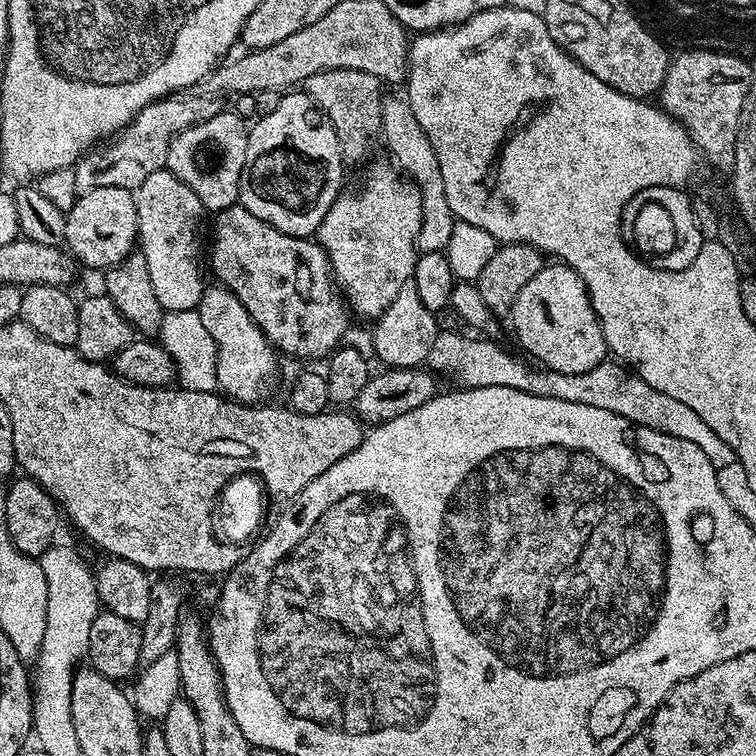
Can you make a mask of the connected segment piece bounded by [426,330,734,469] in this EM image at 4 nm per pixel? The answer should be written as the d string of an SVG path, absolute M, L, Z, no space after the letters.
M437 331L434 346L430 346L427 367L432 367L433 369L429 369L436 374L445 372L448 376L456 376L457 382L460 383L457 385L461 389L506 386L535 396L553 396L566 402L579 402L586 406L610 410L631 420L637 426L656 428L667 436L677 436L686 442L694 442L694 446L698 446L698 450L702 450L702 454L710 458L716 469L726 466L734 458L732 448L726 446L726 442L722 442L722 438L718 438L714 430L710 430L710 426L706 426L706 422L702 422L702 418L698 418L698 414L690 410L690 406L678 402L678 398L670 398L654 390L641 376L625 370L619 363L605 362L594 370L586 370L581 376L567 376L561 372L547 370L531 372L522 361L515 360L508 352L503 352L492 338L472 336L463 336L460 332Z

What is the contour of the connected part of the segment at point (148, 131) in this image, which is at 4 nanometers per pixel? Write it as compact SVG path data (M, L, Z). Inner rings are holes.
M173 94L162 100L148 104L130 127L123 133L124 141L112 152L112 161L101 172L92 172L92 164L88 158L76 161L74 171L76 186L81 193L88 192L98 186L114 186L129 190L143 189L153 179L159 168L163 169L168 162L168 144L172 137L182 130L192 128L196 124L214 118L222 110L222 104L215 96L194 96L191 94Z

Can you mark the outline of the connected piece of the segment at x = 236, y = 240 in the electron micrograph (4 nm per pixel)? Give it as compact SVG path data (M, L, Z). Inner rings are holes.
M239 202L215 213L214 220L212 268L220 279L217 281L246 306L269 345L294 356L331 353L343 341L340 339L348 328L350 312L334 283L332 263L319 243L312 238L287 236L270 222L254 218Z

